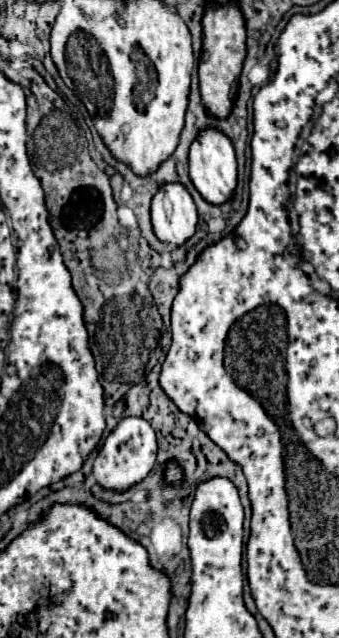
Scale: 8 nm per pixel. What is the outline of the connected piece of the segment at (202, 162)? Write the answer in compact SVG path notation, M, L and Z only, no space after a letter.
M203 130L197 140L191 144L189 152L189 176L201 194L201 198L209 204L221 206L229 200L233 200L235 188L237 188L237 158L231 140L221 134L219 130Z

